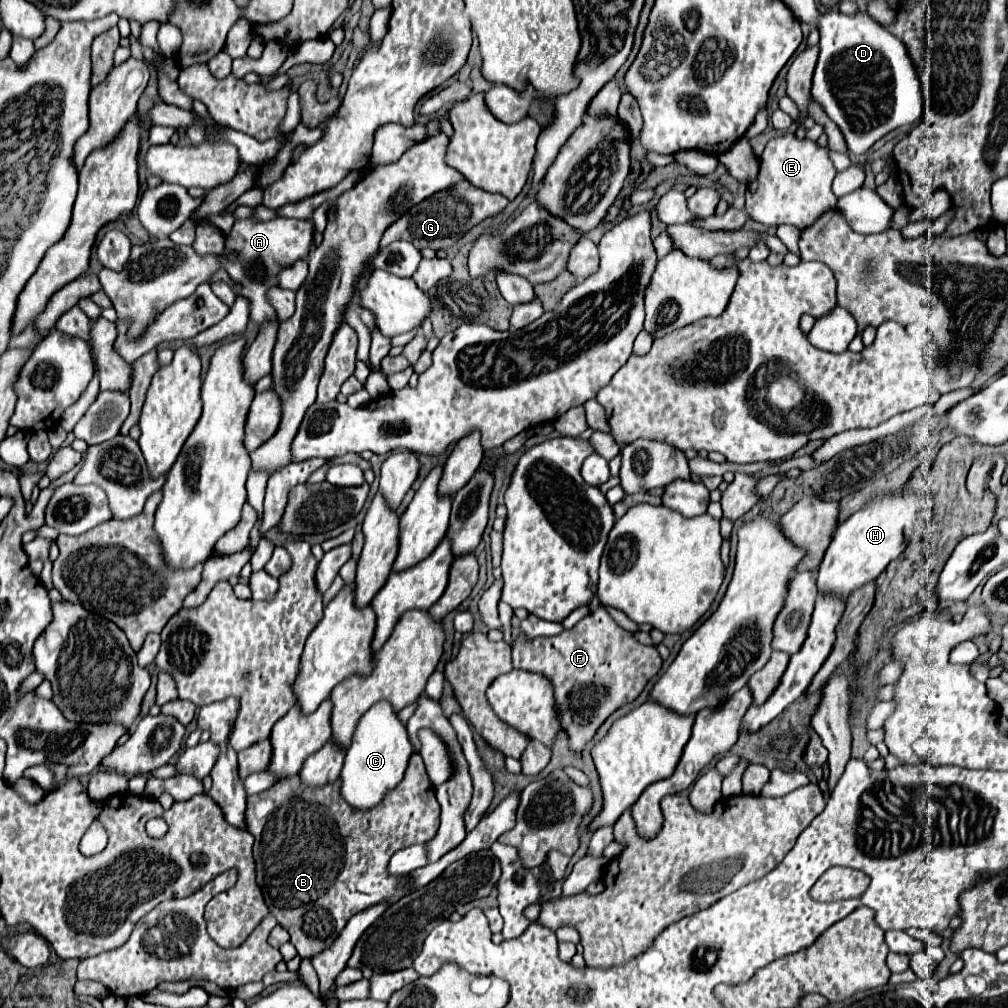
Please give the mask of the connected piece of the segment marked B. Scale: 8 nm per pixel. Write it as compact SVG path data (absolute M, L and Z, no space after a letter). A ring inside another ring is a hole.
M412 756L400 786L396 786L386 796L386 802L374 810L350 810L350 806L346 806L338 794L338 782L322 786L320 790L310 790L298 782L298 776L294 776L260 794L248 796L244 822L246 830L256 838L256 882L262 888L268 908L278 924L288 930L290 942L296 946L298 954L302 958L312 958L334 942L350 916L354 916L358 910L364 910L370 906L370 902L378 902L378 898L386 898L388 902L402 898L402 894L398 894L398 878L390 878L386 874L386 864L396 850L434 838L440 826L440 804L434 796L434 786L426 774L422 756ZM312 806L316 820L312 820L312 814L308 820L308 808L312 812Z

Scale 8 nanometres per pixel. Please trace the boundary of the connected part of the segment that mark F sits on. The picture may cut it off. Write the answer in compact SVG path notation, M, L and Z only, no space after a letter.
M602 606L558 636L528 638L520 632L512 644L512 660L514 668L540 672L552 682L562 728L568 732L570 748L576 752L584 748L614 710L632 702L662 666L656 646L644 646L634 640Z

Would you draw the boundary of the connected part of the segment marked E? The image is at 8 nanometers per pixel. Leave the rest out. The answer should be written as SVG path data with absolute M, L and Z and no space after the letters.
M784 132L772 138L764 154L760 156L760 174L756 180L748 184L746 192L746 210L728 208L724 216L708 216L690 220L692 226L702 230L738 230L744 226L744 218L752 216L756 222L766 226L792 224L800 230L812 226L816 218L820 218L826 210L836 208L836 194L832 192L832 180L836 176L836 168L830 160L830 148L818 146L816 140L796 138L792 132Z

